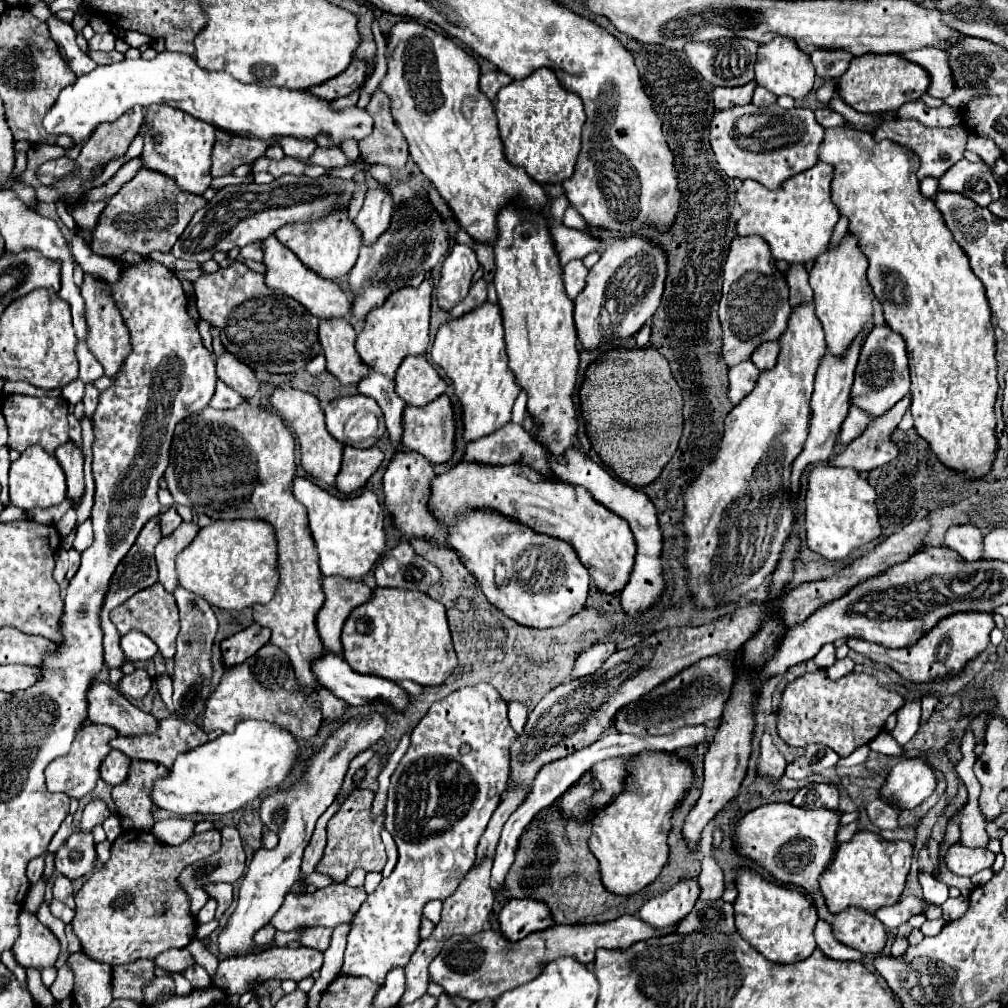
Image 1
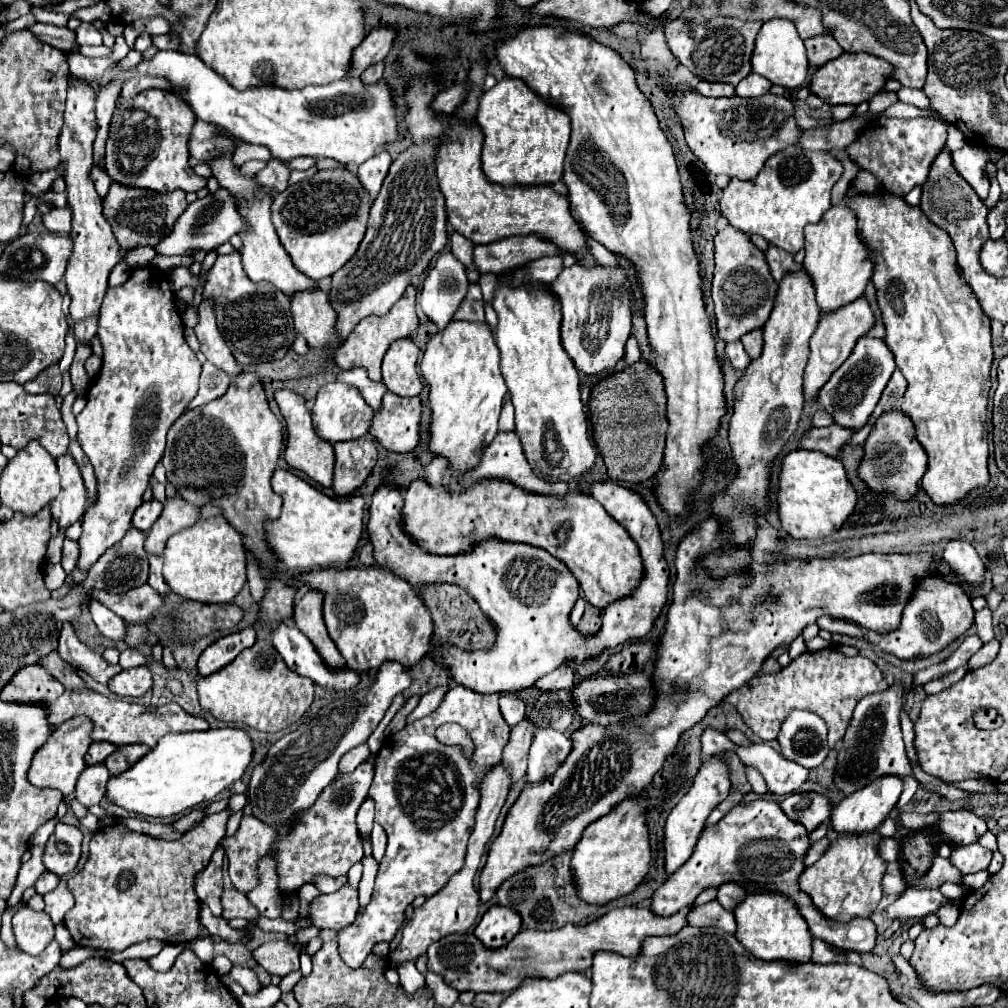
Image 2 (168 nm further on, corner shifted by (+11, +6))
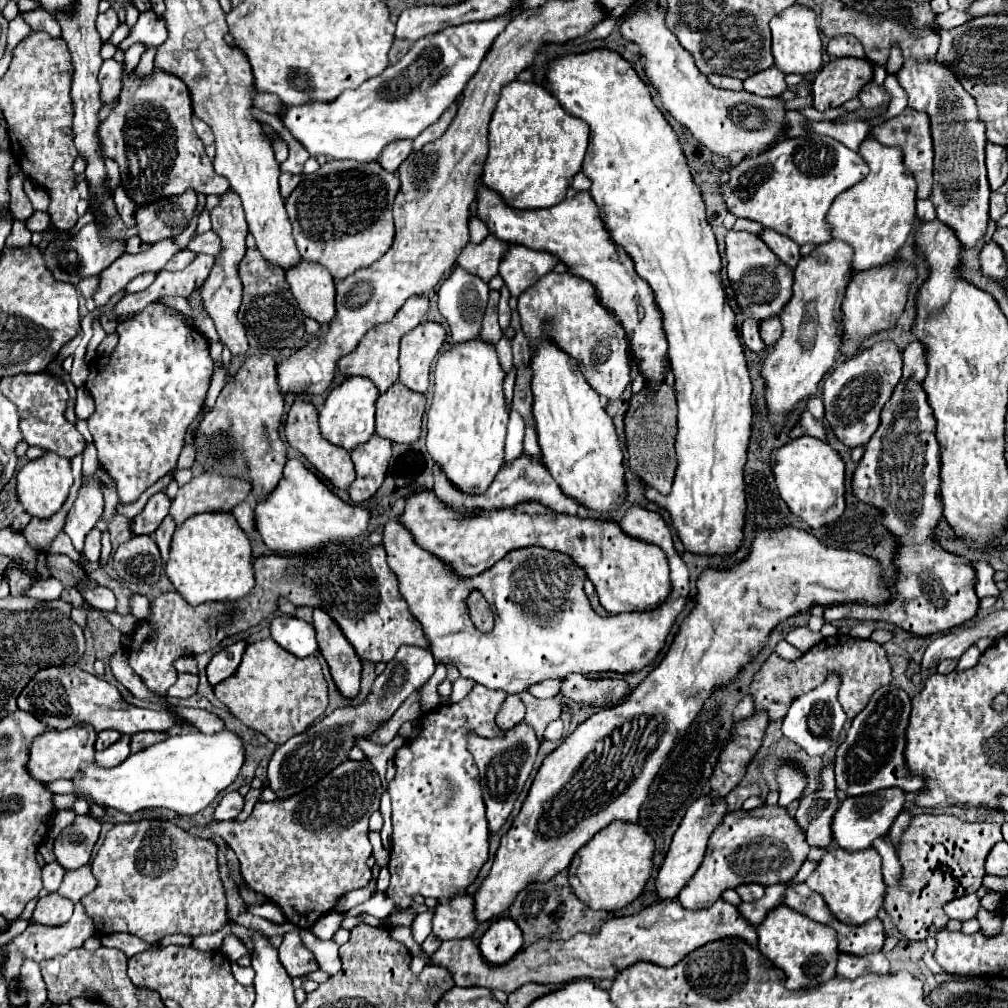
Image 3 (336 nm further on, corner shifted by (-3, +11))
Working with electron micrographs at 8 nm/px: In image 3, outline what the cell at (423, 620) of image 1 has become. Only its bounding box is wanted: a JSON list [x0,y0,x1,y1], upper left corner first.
[128,544,428,694]

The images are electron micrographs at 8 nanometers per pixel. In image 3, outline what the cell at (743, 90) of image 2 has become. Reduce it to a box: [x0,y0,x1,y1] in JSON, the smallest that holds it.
[744,66,786,96]

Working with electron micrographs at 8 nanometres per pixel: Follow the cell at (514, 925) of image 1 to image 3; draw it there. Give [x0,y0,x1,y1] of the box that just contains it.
[480,916,522,964]

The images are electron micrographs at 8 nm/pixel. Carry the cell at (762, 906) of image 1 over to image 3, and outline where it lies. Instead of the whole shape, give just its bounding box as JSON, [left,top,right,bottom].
[756,904,838,990]

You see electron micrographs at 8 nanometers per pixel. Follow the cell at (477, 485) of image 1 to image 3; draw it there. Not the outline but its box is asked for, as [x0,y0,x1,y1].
[400,490,670,614]

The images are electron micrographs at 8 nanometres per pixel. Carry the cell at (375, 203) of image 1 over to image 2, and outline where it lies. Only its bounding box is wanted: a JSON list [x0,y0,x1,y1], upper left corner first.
[358,151,392,199]

